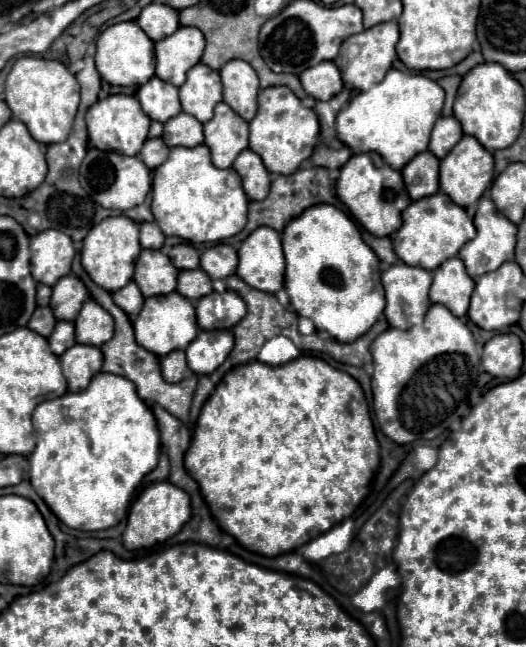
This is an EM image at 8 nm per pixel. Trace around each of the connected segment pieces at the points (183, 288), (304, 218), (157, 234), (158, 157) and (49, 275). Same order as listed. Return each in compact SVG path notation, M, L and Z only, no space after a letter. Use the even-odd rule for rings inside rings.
M201 268L181 270L179 280L177 280L177 292L189 300L199 300L201 296L207 296L209 292L213 292L211 278Z
M331 204L311 206L311 210L303 210L299 218L293 218L281 232L283 252L285 252L285 290L289 294L289 302L293 310L309 318L317 330L327 332L339 342L355 342L363 336L379 318L385 308L385 294L379 280L379 258L377 254L363 242L359 228L355 222L339 208Z
M143 222L139 224L139 242L143 248L161 248L165 242L165 234L159 230L155 222Z
M147 138L147 142L139 152L139 158L147 164L147 168L155 170L167 160L167 154L169 154L169 148L161 138Z
M45 230L31 238L31 274L39 284L53 286L71 272L73 242L61 230Z

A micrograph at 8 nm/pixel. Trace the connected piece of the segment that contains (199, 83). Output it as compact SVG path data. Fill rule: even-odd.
M203 62L187 72L185 84L179 88L183 112L195 116L199 122L207 122L213 116L213 108L221 102L221 78L217 70L211 70Z

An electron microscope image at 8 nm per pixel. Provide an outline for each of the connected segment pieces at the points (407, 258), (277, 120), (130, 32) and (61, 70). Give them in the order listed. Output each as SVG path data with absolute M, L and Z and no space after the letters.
M437 192L433 196L415 200L407 206L403 212L403 226L395 232L393 246L397 256L409 264L409 266L421 266L425 270L435 270L441 262L447 258L453 258L459 254L461 246L469 242L475 236L473 220L467 216L467 212L451 202L447 194Z
M269 86L259 92L259 110L249 122L249 148L261 156L271 174L295 174L295 170L311 158L319 128L315 110L305 108L287 86Z
M119 22L109 26L105 32L101 32L97 40L97 54L95 54L95 64L105 82L114 86L141 86L147 80L155 76L155 44L139 30L137 22Z
M21 56L15 60L5 80L5 102L11 108L13 118L21 120L37 142L65 142L79 106L79 82L59 60Z

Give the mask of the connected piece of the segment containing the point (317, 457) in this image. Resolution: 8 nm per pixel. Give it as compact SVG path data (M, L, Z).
M299 356L299 358L295 358L295 362L287 362L287 366L267 366L259 360L253 360L253 362L247 362L235 370L227 372L223 376L223 380L217 384L211 398L205 402L205 406L199 414L199 420L197 420L193 442L185 454L185 468L197 480L201 494L203 494L205 502L209 504L211 514L217 520L217 524L227 534L237 538L249 552L257 552L257 554L269 556L269 558L279 556L281 552L283 554L293 552L299 546L307 544L311 538L317 538L319 534L327 532L331 526L349 518L355 512L355 508L361 504L361 500L367 496L367 488L375 474L377 464L379 464L379 442L375 430L373 430L369 408L367 408L367 402L365 402L359 382L355 378L351 378L349 374L335 370L325 360L315 358L315 356Z

